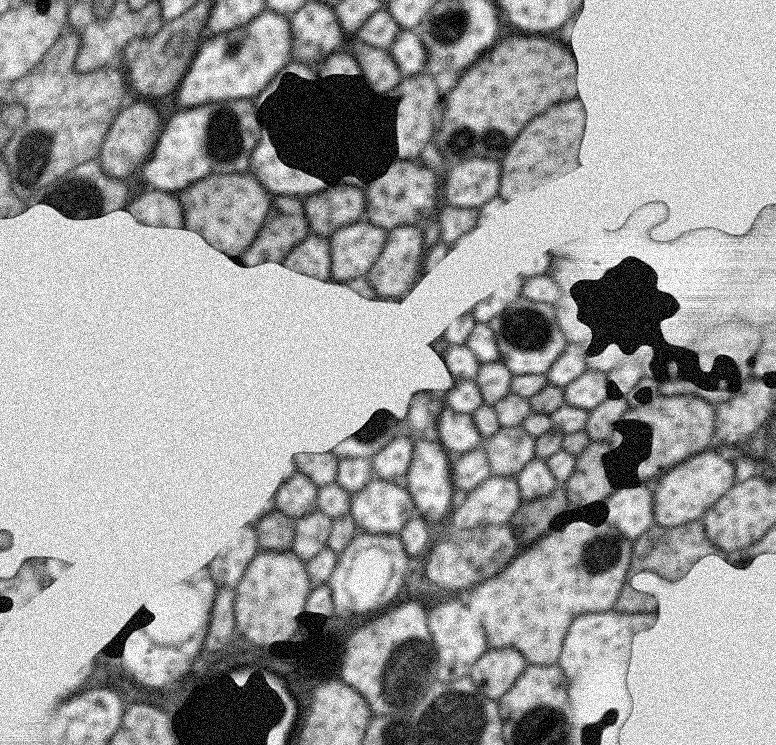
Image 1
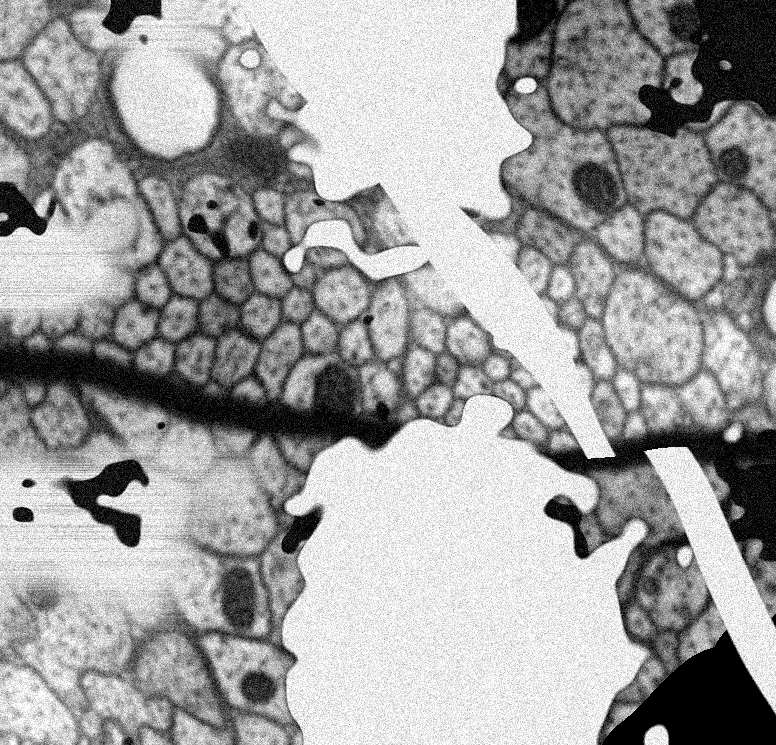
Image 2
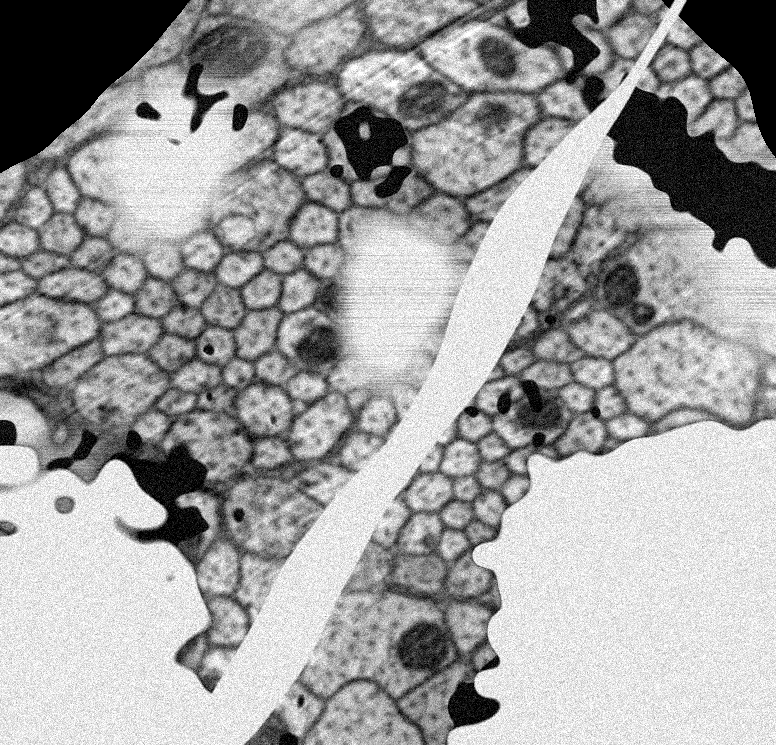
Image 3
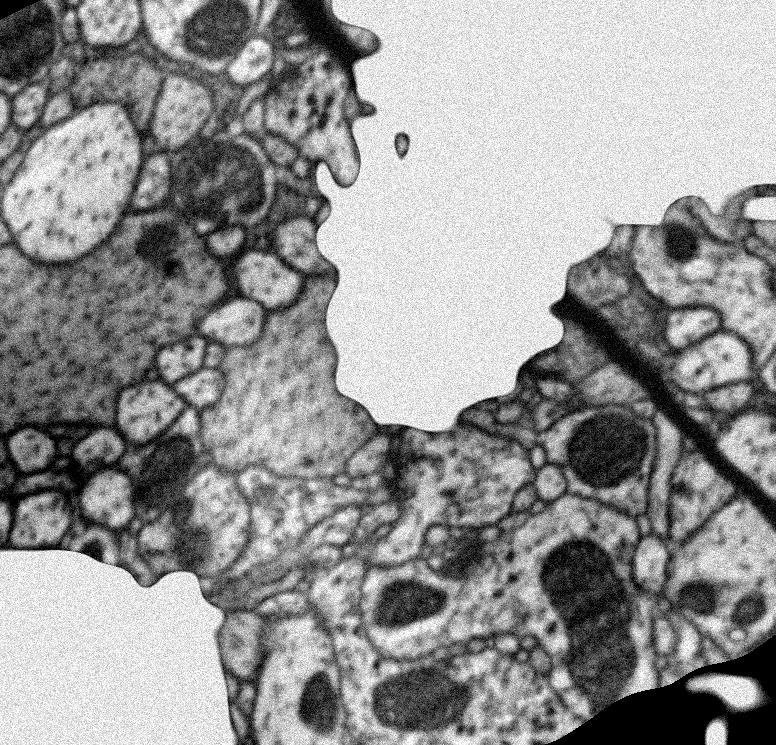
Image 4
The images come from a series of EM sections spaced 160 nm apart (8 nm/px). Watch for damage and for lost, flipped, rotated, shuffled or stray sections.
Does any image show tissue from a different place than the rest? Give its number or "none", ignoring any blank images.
4

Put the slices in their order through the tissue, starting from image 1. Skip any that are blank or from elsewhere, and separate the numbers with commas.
1, 2, 3

